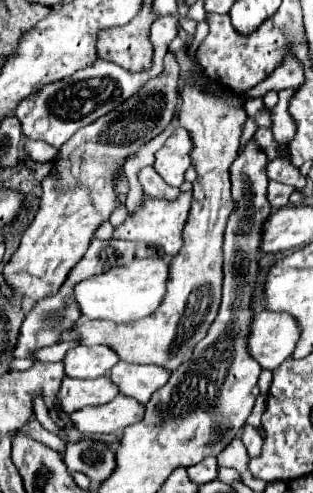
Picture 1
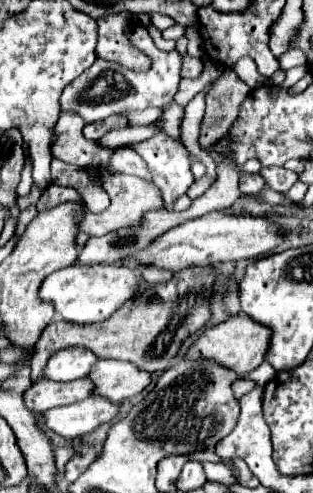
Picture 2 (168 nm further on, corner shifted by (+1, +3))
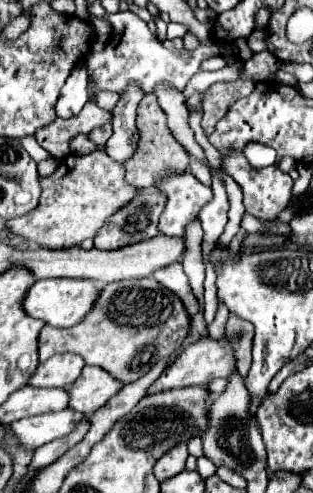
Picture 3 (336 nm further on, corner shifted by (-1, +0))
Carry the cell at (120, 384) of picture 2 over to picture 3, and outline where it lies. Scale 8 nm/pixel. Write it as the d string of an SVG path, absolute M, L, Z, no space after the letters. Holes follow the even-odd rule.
M84 366L80 378L68 388L68 408L82 414L92 414L104 406L108 398L120 388L120 382L116 382L108 372L100 370L98 366Z

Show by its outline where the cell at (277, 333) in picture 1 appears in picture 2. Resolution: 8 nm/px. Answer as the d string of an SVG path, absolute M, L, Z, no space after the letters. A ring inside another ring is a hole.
M244 313L236 315L236 317L230 317L228 321L220 323L220 325L214 325L210 329L206 329L200 339L190 347L188 351L188 359L214 359L218 363L222 363L224 367L230 367L238 373L246 373L246 371L252 371L256 369L264 359L266 359L266 351L270 347L270 341L272 341L272 329L266 327L266 325L260 325L256 323L254 319L246 317Z

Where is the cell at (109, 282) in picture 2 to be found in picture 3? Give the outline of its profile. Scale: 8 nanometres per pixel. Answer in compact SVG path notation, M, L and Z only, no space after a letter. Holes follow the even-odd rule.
M50 278L50 280L36 280L28 292L24 294L22 308L30 318L44 320L48 326L56 328L68 328L80 322L84 314L88 314L92 302L96 300L96 294L100 294L100 286L96 282L88 280L76 280L76 278Z

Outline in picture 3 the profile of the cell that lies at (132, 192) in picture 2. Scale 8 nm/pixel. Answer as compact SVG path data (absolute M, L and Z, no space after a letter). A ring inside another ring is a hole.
M94 150L92 154L70 154L66 156L54 174L40 178L42 198L36 212L6 220L6 230L34 242L42 248L72 248L86 238L94 238L104 224L104 218L112 210L120 210L128 198L134 198L136 190L124 182L124 168L120 162L112 160L106 152Z

